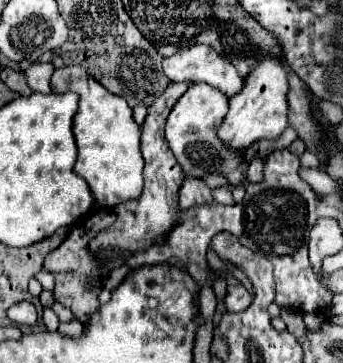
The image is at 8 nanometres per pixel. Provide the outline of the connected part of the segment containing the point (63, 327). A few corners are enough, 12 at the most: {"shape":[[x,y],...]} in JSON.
{"shape":[[79,319],[61,323],[57,331],[77,337],[83,331]]}

